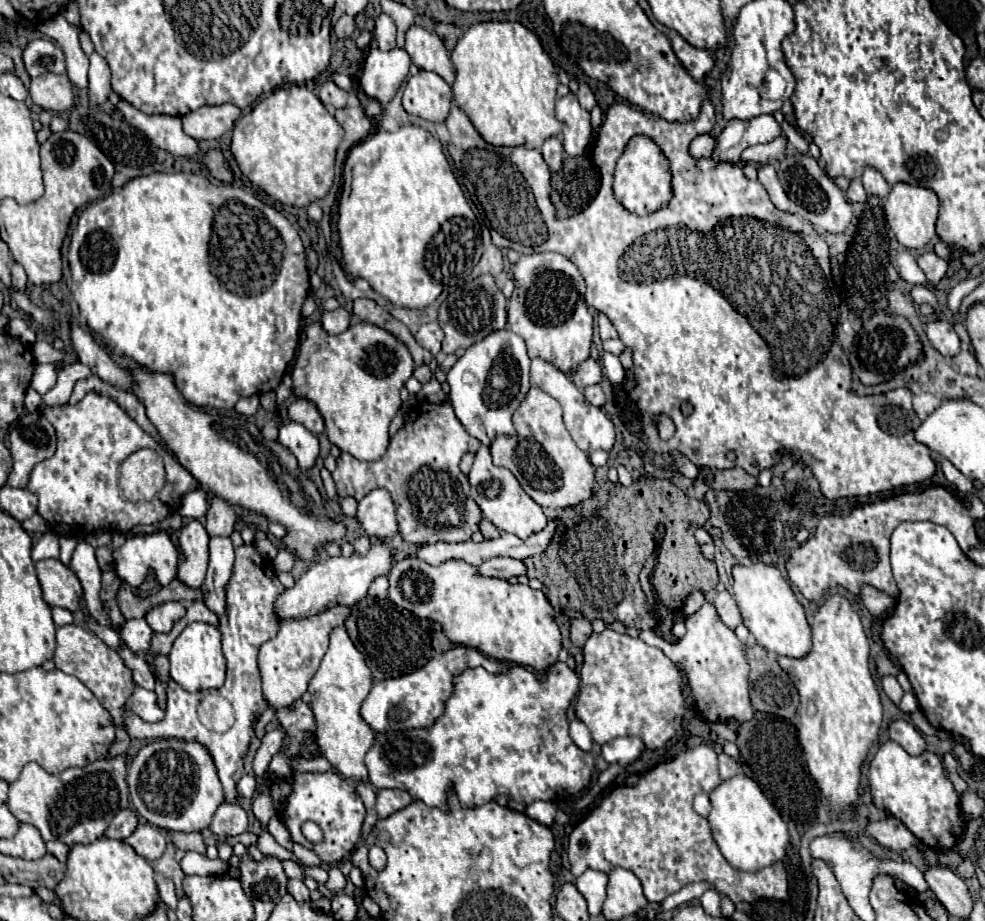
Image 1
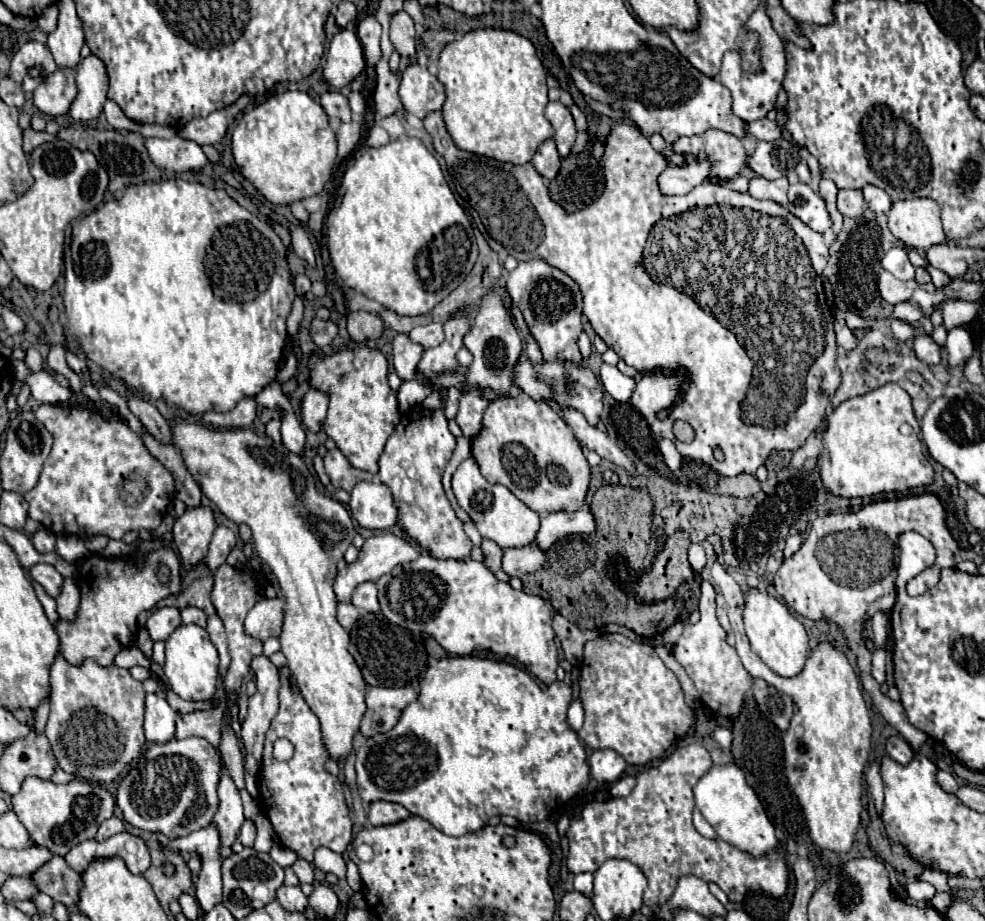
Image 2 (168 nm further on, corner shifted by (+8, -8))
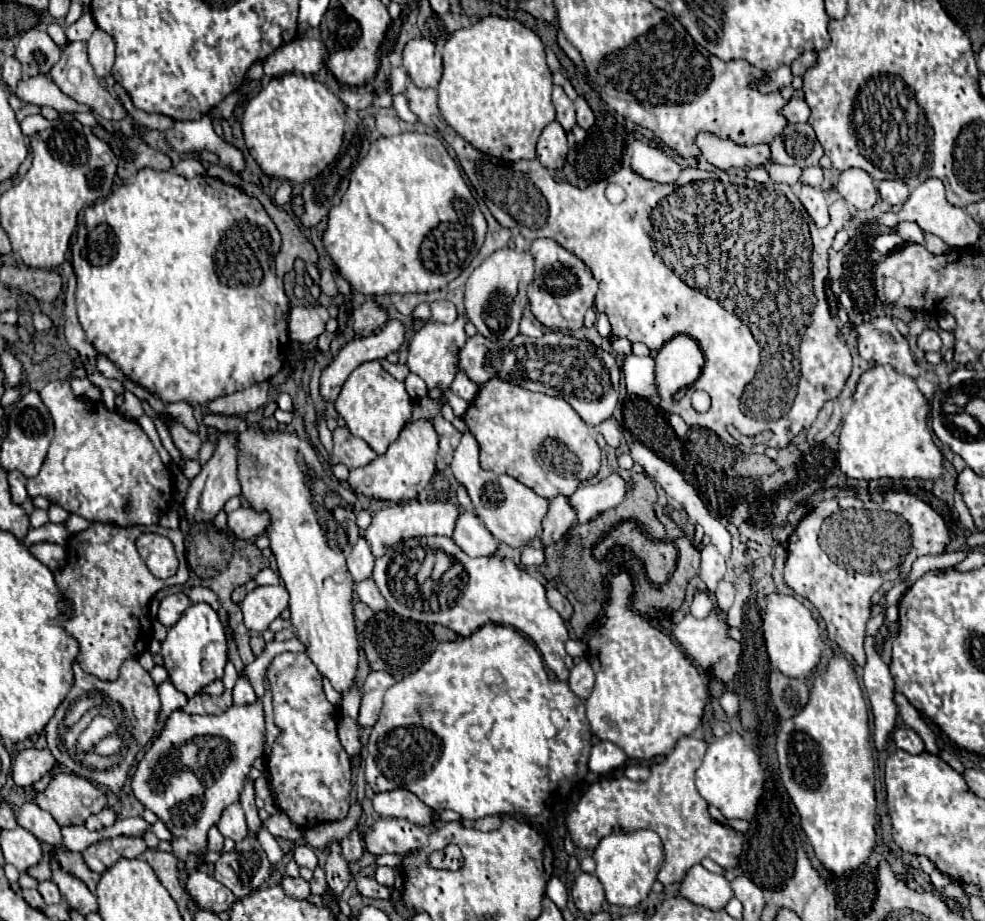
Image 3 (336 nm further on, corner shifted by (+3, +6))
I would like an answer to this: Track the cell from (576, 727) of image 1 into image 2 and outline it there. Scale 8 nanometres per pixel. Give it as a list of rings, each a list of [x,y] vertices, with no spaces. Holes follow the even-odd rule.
[[[576,700],[576,702],[572,702],[570,704],[570,708],[568,708],[568,726],[574,730],[574,732],[580,732],[580,728],[582,728],[582,722],[584,722],[584,710],[582,710],[582,704],[580,704],[580,700]]]

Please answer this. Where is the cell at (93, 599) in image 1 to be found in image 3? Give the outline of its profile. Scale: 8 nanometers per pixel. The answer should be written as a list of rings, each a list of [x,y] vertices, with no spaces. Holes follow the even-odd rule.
[[[69,514],[65,526],[67,526],[67,530],[69,530],[71,534],[75,534],[77,530],[85,530],[85,526],[89,526],[89,520],[81,518],[79,514]]]

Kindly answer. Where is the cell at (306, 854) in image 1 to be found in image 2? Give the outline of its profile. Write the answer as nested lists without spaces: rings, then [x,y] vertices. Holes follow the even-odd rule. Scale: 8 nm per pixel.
[[[298,858],[298,860],[292,864],[292,868],[294,868],[296,876],[300,878],[300,884],[312,884],[312,882],[314,882],[314,868],[312,868],[310,862]]]

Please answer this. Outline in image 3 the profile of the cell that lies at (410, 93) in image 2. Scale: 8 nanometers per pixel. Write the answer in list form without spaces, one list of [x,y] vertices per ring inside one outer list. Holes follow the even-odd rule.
[[[427,38],[407,42],[403,50],[403,68],[417,88],[435,88],[441,80],[441,54]]]

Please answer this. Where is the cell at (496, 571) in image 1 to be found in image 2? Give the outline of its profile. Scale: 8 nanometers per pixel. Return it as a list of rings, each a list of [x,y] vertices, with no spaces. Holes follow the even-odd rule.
[[[524,546],[524,548],[508,548],[504,558],[502,558],[502,570],[510,576],[510,578],[522,578],[530,572],[536,572],[538,568],[542,568],[546,560],[546,554],[540,552],[538,548],[532,546]]]

